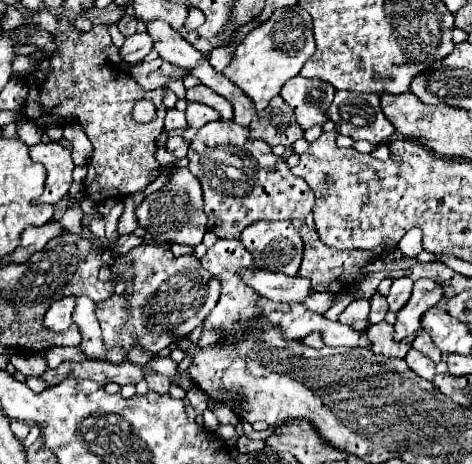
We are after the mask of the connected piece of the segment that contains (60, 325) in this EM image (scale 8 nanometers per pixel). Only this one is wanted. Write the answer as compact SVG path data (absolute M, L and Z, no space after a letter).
M64 298L60 302L54 302L44 318L44 326L52 332L64 332L72 324L74 302L76 298Z

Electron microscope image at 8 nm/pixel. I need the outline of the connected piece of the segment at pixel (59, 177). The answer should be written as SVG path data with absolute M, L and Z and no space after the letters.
M40 142L30 146L30 156L44 164L48 170L46 176L46 190L40 196L42 204L58 204L70 190L72 184L72 170L74 162L70 158L70 150L58 142Z

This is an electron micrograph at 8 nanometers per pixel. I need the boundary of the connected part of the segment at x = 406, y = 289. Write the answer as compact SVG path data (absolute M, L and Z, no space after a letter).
M398 278L392 282L390 296L388 296L388 306L392 312L398 312L408 302L408 298L412 294L412 286L414 286L414 282L410 278Z

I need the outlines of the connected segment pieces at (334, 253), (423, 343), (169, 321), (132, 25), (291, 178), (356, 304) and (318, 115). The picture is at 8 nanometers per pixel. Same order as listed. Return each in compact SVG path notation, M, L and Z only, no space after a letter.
M306 224L298 228L298 234L304 242L304 258L302 258L298 276L312 280L312 292L336 294L336 292L352 290L354 284L366 276L364 266L378 258L378 254L372 254L370 250L332 250L330 246L324 246L324 242L320 242L320 236L316 234L316 230Z
M420 332L418 334L418 338L414 340L414 344L412 344L412 348L416 348L416 350L420 350L422 354L426 354L428 358L432 358L436 364L440 362L440 356L442 356L442 352L432 344L432 338L430 338L430 334L428 332Z
M144 244L116 258L116 274L128 268L134 270L132 298L114 294L108 300L96 304L96 318L100 322L106 346L122 344L124 350L130 350L136 338L142 348L158 352L176 342L176 338L188 336L212 312L220 298L218 278L208 274L194 254L176 258L162 246Z
M124 16L124 18L118 22L118 28L120 28L120 32L122 32L124 36L132 36L132 34L136 32L136 24L138 24L136 16Z
M208 122L194 136L188 156L190 172L200 180L204 192L204 212L208 216L208 230L218 238L240 238L242 230L258 220L290 220L294 224L302 224L306 214L314 208L314 194L302 178L296 178L288 164L272 154L272 148L266 142L250 138L248 130L236 122Z
M354 300L348 308L340 314L338 318L338 322L342 322L342 324L352 324L352 322L356 322L356 320L364 320L364 318L368 318L368 312L370 312L370 302L368 300Z
M294 76L284 84L280 96L292 108L296 122L308 130L316 124L322 126L328 120L326 110L332 104L334 88L322 80Z

